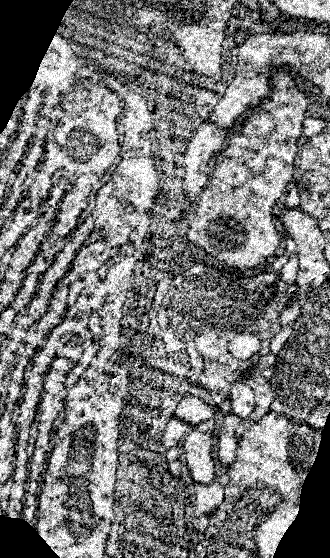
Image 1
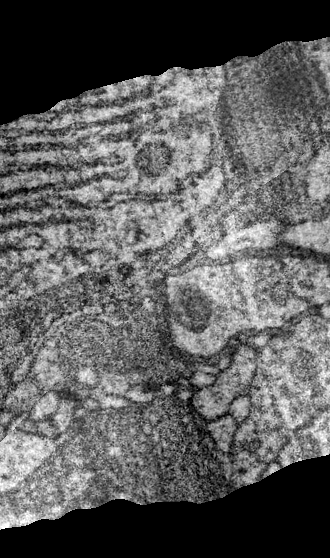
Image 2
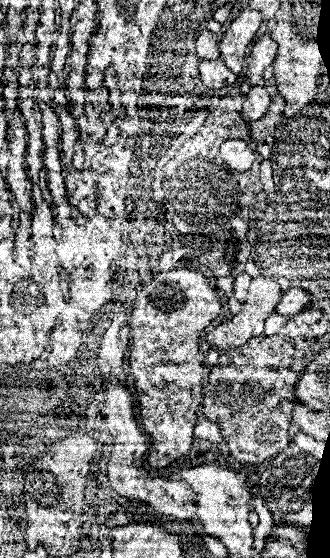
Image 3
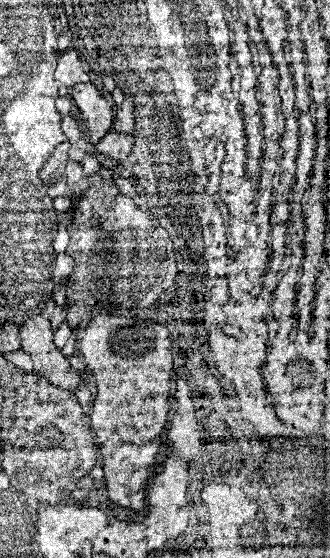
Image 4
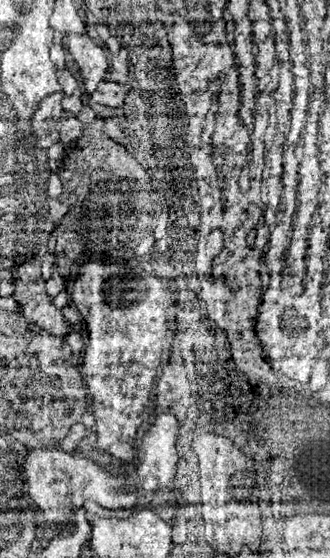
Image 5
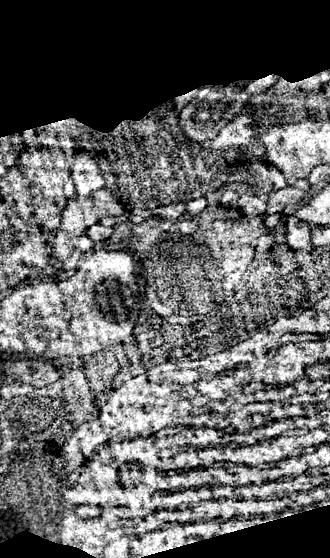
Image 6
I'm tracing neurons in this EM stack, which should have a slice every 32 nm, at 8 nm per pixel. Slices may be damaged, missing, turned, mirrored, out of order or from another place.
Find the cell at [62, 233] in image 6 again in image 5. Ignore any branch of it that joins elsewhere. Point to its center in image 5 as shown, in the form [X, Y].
[29, 287]

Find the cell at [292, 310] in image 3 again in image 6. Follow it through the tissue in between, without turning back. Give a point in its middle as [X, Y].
[86, 176]

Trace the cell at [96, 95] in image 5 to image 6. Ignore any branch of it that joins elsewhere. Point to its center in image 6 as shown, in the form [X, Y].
[298, 236]

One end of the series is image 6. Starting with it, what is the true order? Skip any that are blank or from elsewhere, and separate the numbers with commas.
6, 5, 4, 2, 1, 3

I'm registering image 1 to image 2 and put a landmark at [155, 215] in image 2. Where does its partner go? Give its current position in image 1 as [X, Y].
[128, 175]

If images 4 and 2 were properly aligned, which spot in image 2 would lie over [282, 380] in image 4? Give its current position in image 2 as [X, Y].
[168, 174]

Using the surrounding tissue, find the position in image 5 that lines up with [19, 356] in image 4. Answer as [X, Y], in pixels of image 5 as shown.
[11, 303]

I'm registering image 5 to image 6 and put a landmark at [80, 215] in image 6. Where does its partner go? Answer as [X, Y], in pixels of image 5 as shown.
[32, 299]

